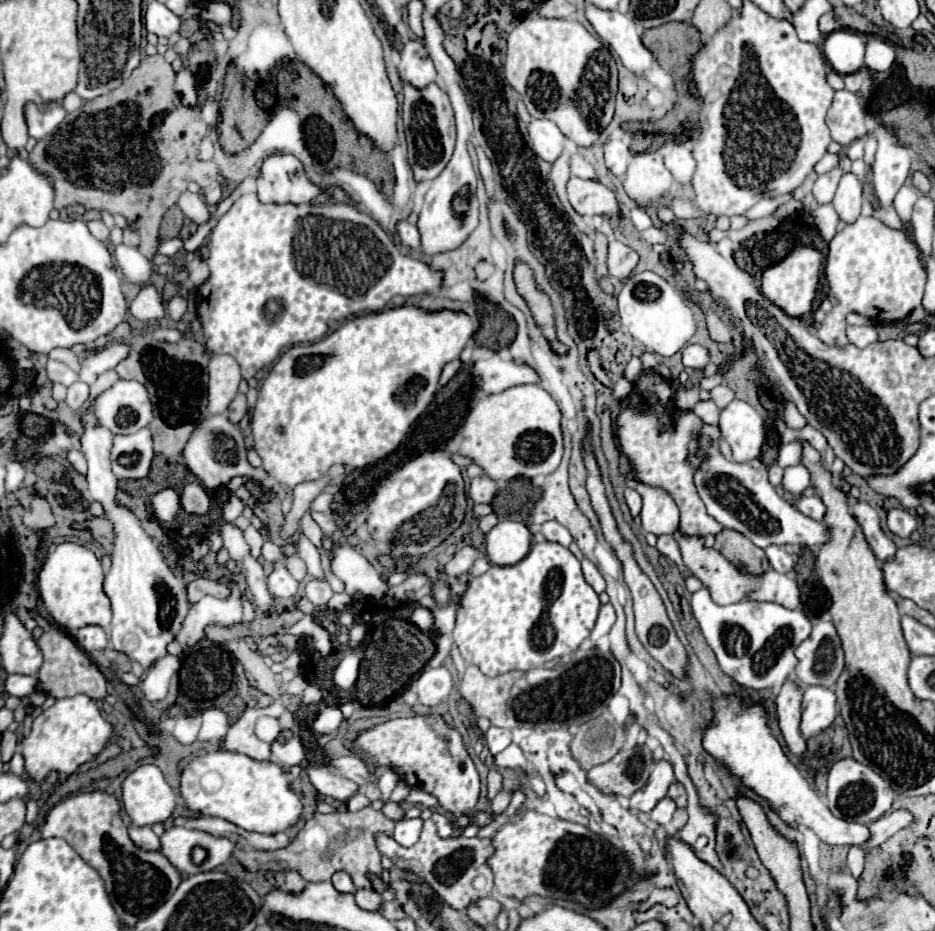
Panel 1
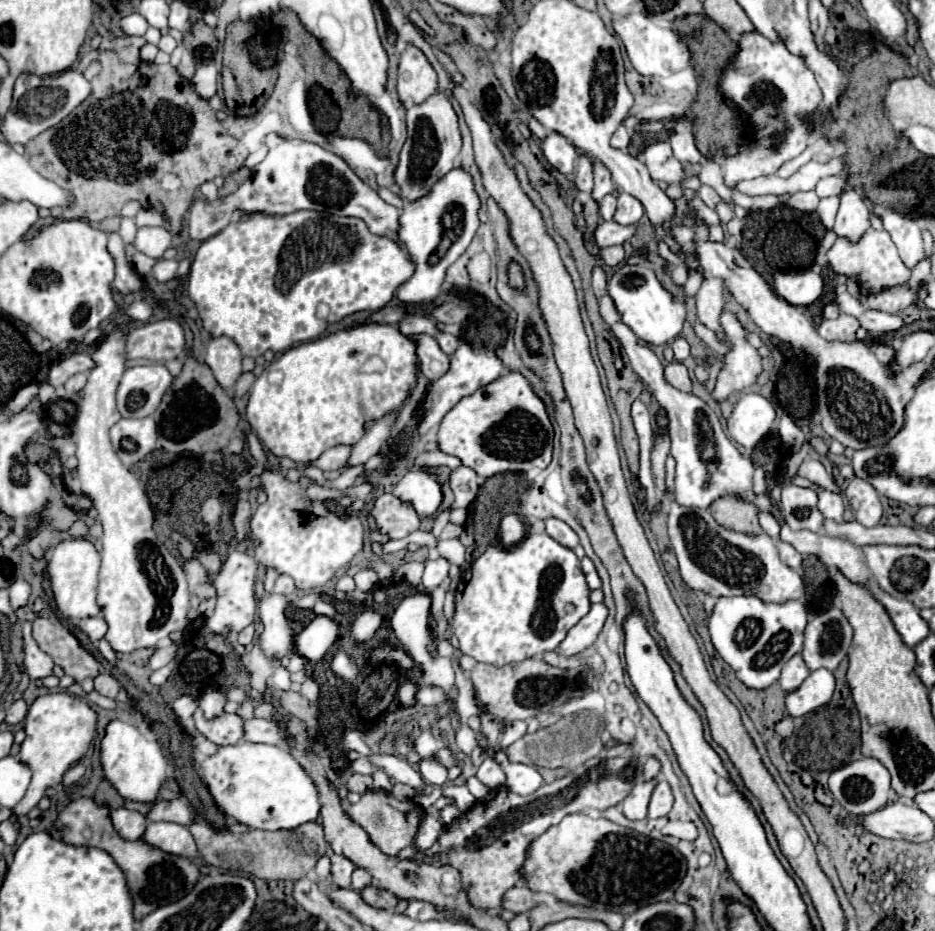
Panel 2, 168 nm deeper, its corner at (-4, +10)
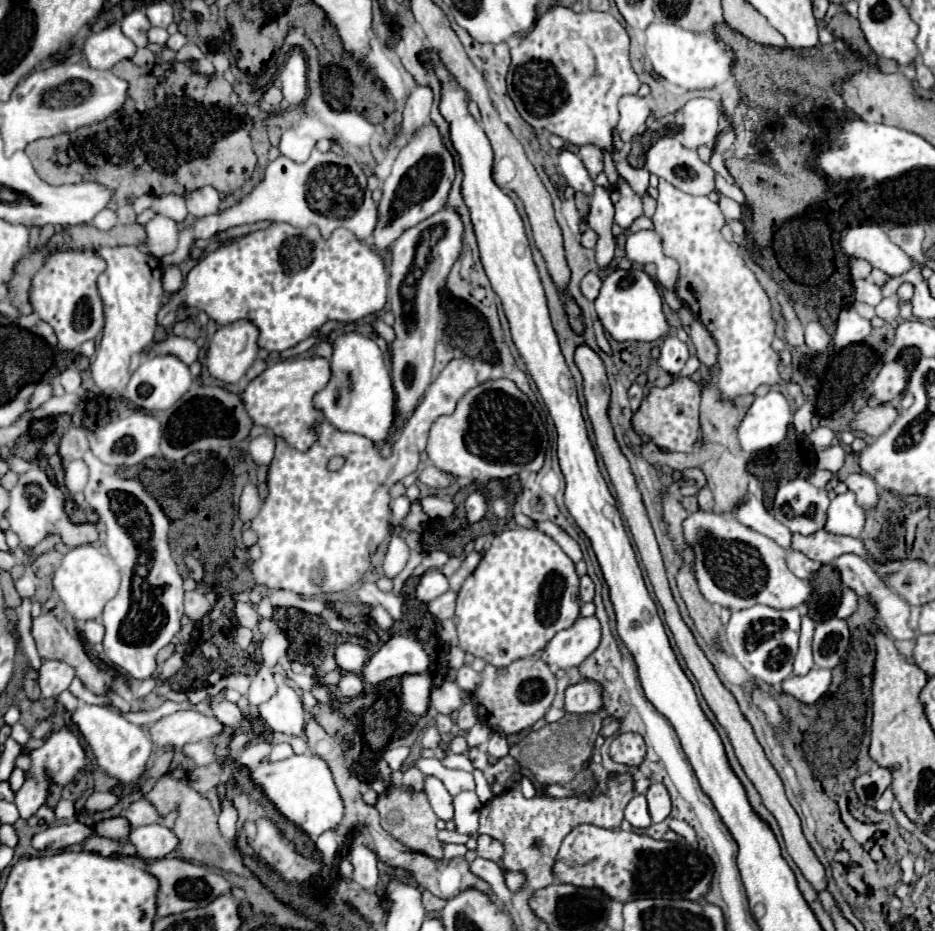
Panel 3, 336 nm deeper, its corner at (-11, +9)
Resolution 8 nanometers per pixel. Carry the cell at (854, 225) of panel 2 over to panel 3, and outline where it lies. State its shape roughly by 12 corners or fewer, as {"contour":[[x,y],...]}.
{"contour":[[874,222],[850,228],[842,250],[892,278],[912,260]]}

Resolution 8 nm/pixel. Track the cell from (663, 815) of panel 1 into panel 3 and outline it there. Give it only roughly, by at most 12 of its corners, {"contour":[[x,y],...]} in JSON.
{"contour":[[652,784],[646,800],[652,822],[670,814],[670,796],[664,784]]}

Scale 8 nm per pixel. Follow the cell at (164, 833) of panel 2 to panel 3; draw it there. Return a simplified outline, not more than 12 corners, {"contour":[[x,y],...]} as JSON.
{"contour":[[162,824],[132,828],[126,840],[142,860],[164,858],[178,844]]}

